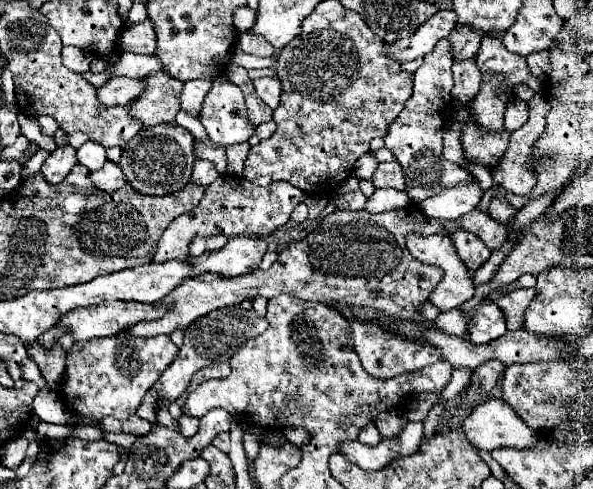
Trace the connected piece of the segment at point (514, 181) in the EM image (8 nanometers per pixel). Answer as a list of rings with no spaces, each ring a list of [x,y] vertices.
[[[536,94],[528,102],[528,108],[530,108],[528,122],[520,130],[510,134],[510,146],[502,158],[502,164],[492,168],[494,186],[502,186],[506,192],[512,192],[516,196],[528,196],[528,192],[532,192],[532,186],[536,186],[536,176],[532,176],[532,168],[528,168],[528,160],[532,160],[532,148],[536,146],[536,140],[544,132],[544,124],[546,124],[546,116],[548,116],[548,100],[540,94]]]

